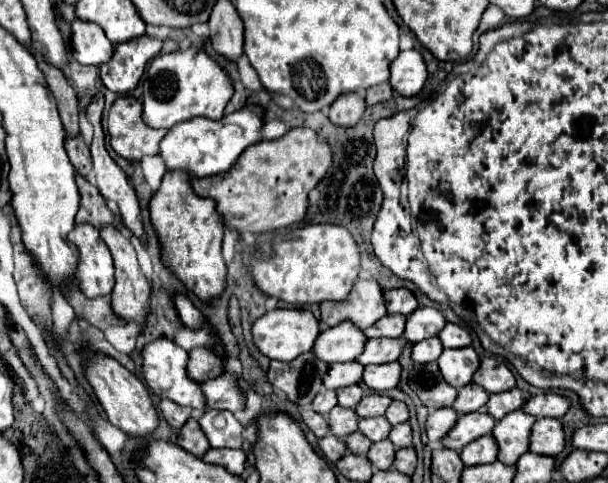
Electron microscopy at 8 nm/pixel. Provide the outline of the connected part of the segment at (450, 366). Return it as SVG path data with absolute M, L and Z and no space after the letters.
M463 347L463 349L445 349L441 357L437 359L437 365L441 369L443 379L455 387L461 389L463 385L471 383L471 375L479 367L479 355L475 353L473 347Z

